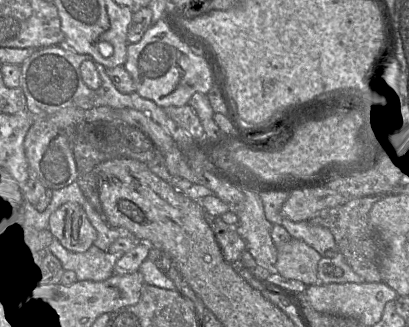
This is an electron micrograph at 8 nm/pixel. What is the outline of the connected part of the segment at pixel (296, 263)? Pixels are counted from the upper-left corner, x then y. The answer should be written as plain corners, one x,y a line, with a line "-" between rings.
292,237
277,247
275,270
287,279
316,284
320,258
319,252
305,241

